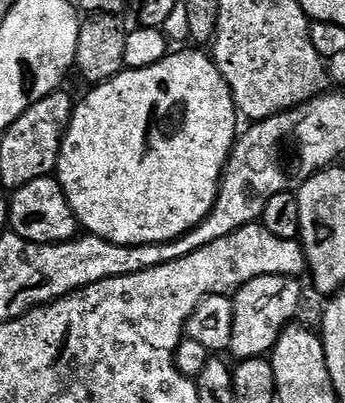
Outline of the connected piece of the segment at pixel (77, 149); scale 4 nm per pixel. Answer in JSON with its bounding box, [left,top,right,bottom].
[56,48,240,246]

